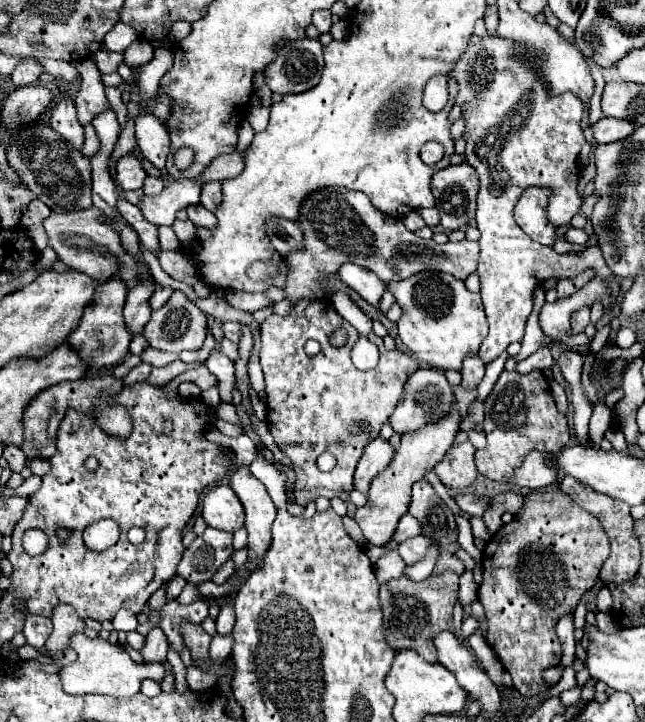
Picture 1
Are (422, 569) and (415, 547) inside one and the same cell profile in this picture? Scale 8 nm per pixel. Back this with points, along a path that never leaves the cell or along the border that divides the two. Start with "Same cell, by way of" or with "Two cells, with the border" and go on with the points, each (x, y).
Two cells, with the border (407, 565), (412, 565), (416, 562), (419, 562), (420, 560), (423, 560), (426, 557), (426, 554), (429, 552), (429, 549), (436, 544)

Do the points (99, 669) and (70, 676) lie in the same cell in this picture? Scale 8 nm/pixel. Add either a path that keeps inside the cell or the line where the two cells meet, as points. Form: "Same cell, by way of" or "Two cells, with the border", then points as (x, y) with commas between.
Same cell, by way of (85, 682)

